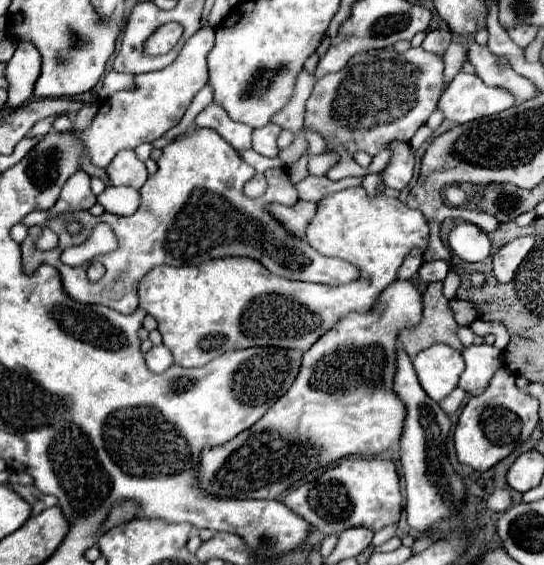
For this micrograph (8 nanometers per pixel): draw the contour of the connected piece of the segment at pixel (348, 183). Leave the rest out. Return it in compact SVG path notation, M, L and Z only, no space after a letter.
M308 175L296 187L298 187L300 199L304 199L304 201L320 201L324 195L328 195L332 191L340 191L340 189L360 185L360 183L362 181L358 177L346 177L346 179L340 179L340 181L330 181L328 177L312 177L312 175Z

